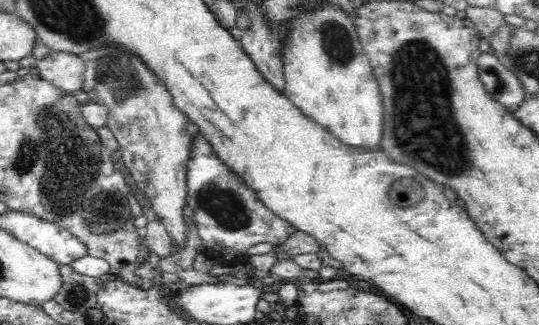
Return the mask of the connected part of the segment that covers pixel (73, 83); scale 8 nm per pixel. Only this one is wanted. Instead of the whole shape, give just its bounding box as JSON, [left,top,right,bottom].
[37,52,85,96]

